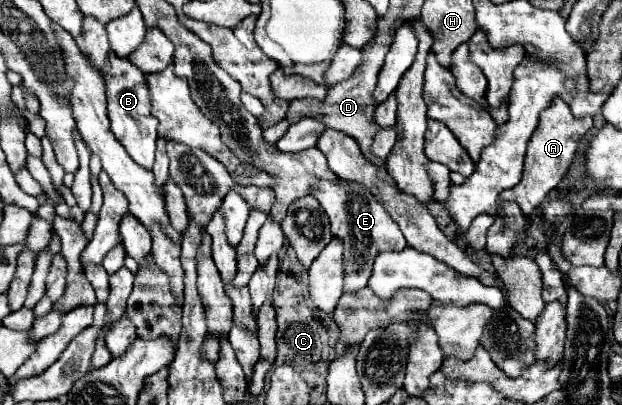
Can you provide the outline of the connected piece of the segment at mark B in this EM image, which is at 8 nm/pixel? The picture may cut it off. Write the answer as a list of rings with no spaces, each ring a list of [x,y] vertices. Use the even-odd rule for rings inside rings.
[[[110,52],[110,64],[112,64],[110,76],[106,78],[110,130],[138,166],[152,170],[154,152],[156,152],[156,138],[158,138],[158,134],[156,134],[158,120],[150,112],[152,110],[152,98],[150,98],[148,82],[144,78],[144,74],[136,66],[130,64],[130,60],[118,58],[114,52]]]

